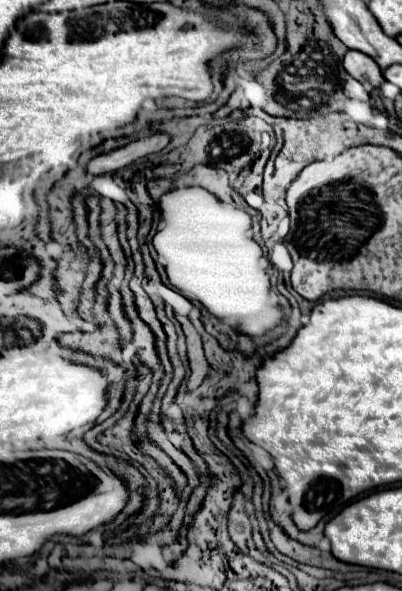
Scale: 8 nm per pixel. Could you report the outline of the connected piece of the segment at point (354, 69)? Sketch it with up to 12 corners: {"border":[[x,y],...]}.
{"border":[[348,50],[342,64],[352,78],[378,88],[382,70],[370,56]]}

